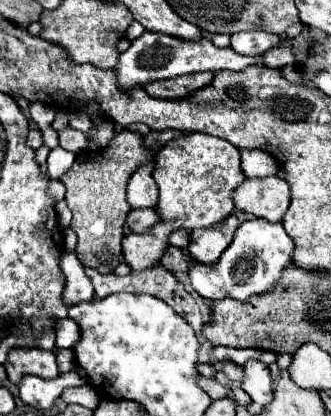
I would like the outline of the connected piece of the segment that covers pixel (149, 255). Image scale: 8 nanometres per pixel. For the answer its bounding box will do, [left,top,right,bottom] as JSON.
[123,133,245,271]

